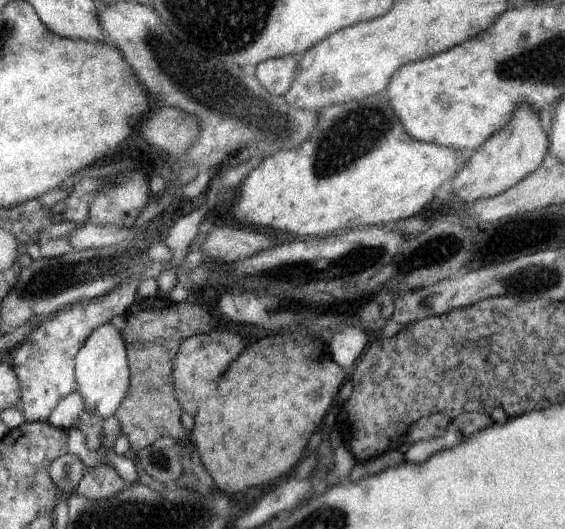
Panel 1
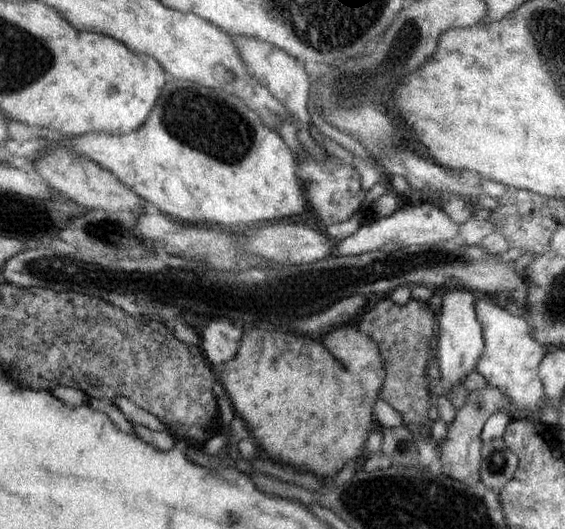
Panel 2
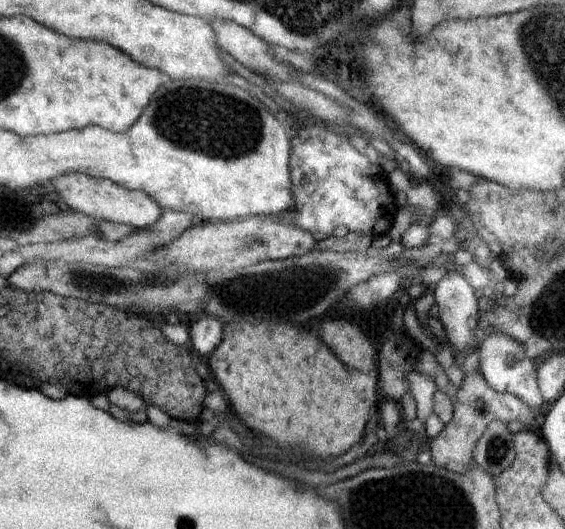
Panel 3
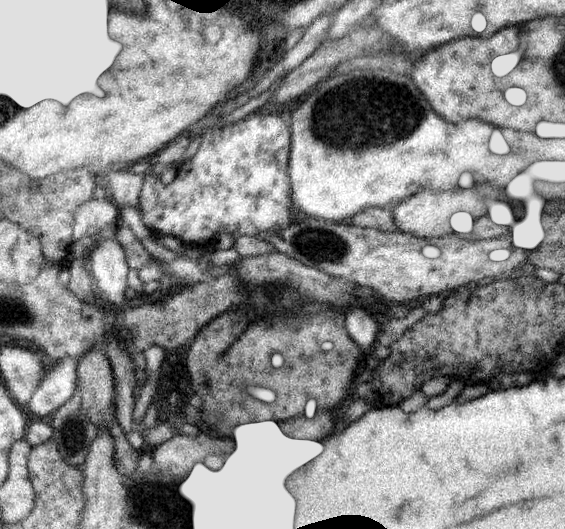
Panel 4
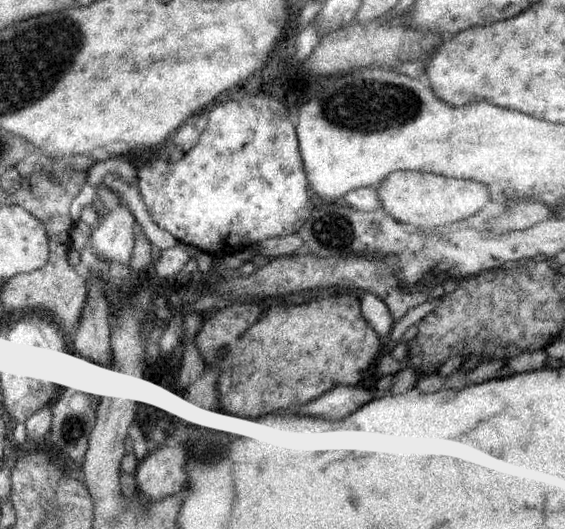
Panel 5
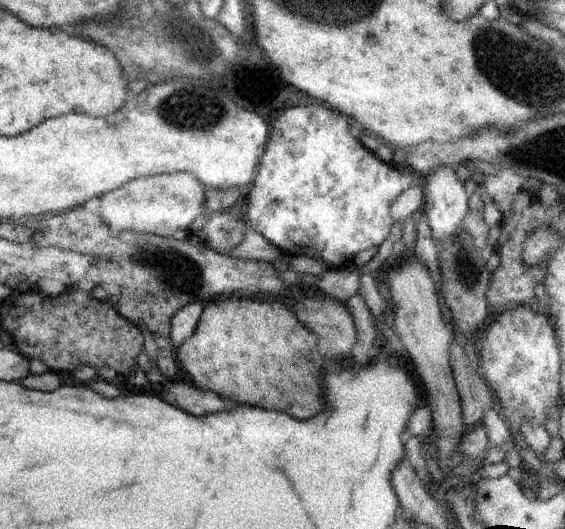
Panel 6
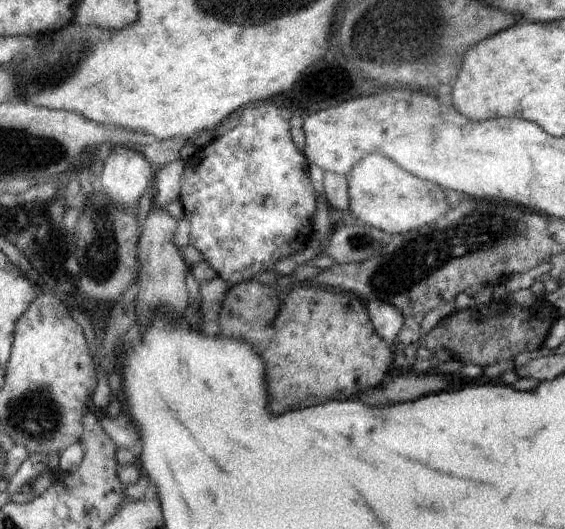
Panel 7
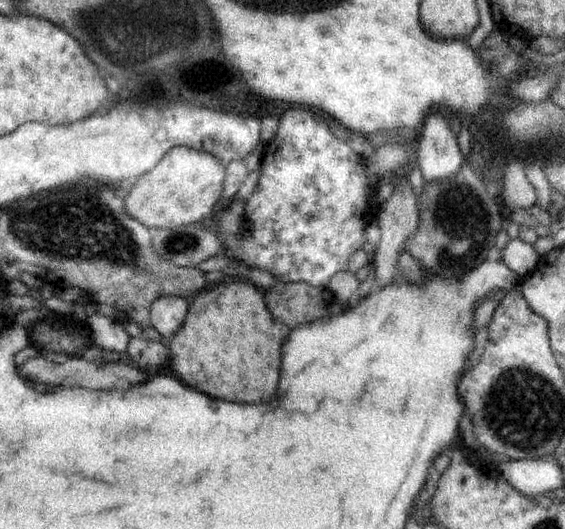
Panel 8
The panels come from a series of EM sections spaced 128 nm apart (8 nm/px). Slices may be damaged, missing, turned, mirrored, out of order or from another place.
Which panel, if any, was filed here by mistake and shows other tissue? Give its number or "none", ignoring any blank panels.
none

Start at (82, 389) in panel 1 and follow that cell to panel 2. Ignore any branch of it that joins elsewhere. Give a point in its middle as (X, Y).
(459, 342)

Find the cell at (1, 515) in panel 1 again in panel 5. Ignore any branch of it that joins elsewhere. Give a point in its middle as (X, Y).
(39, 489)

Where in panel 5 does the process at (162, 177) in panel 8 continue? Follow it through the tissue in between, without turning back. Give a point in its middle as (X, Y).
(427, 201)

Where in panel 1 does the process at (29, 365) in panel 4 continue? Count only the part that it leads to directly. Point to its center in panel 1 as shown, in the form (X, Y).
(3, 388)

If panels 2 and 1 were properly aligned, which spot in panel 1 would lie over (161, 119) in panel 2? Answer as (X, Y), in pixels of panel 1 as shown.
(401, 124)

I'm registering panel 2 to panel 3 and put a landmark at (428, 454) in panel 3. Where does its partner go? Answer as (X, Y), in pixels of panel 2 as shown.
(428, 450)

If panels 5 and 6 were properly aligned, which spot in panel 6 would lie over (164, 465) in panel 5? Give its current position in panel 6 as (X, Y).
(397, 456)

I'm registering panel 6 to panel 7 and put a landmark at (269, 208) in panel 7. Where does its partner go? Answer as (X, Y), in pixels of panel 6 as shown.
(295, 208)

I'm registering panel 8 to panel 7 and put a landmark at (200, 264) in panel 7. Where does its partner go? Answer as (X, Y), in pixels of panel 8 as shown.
(360, 269)

